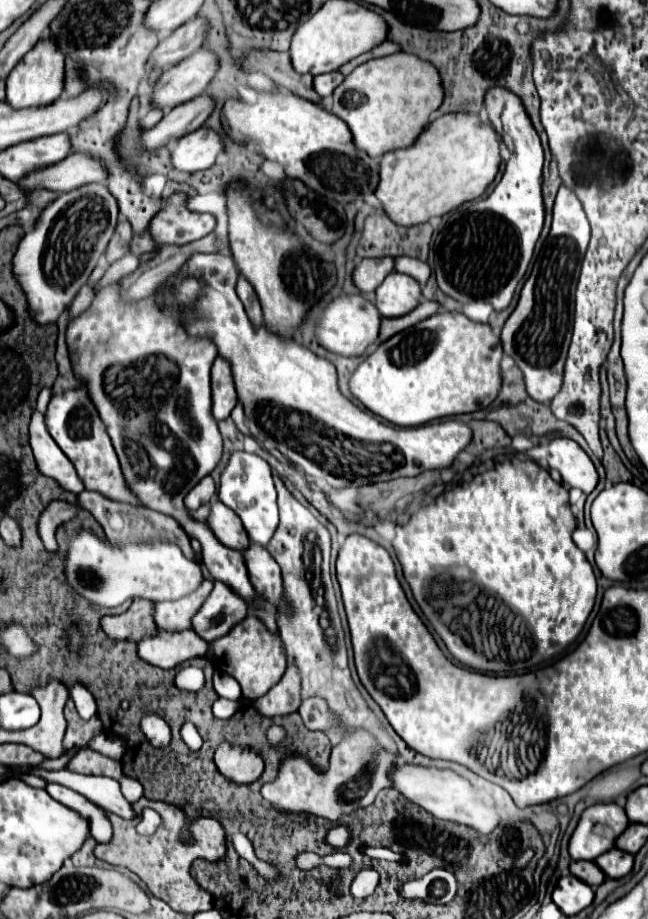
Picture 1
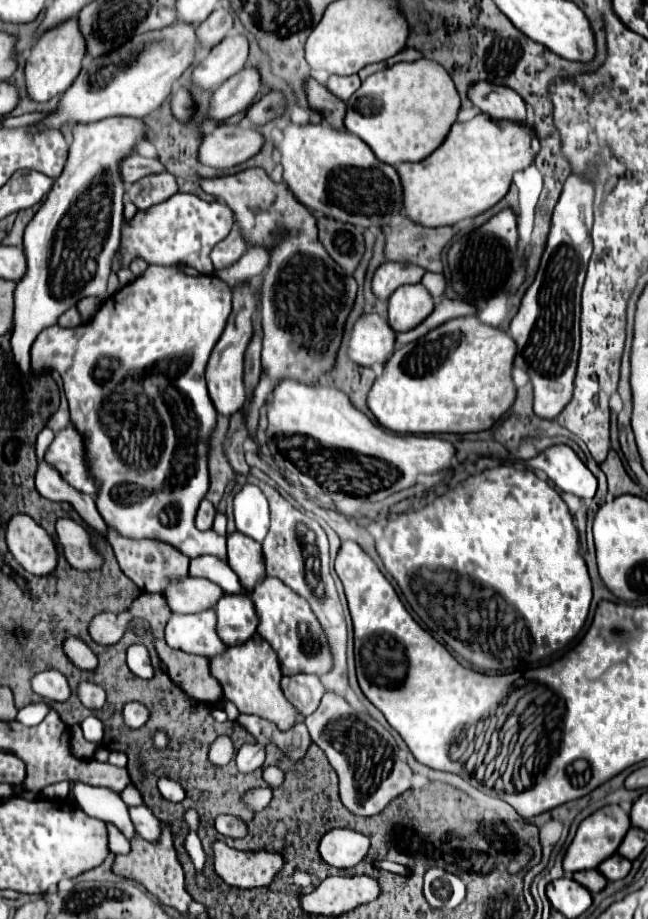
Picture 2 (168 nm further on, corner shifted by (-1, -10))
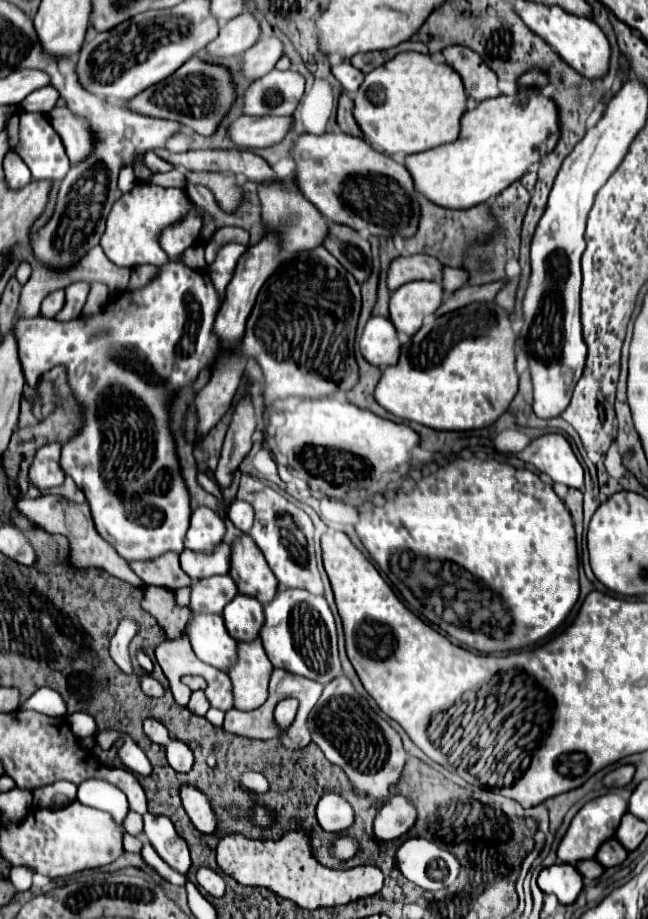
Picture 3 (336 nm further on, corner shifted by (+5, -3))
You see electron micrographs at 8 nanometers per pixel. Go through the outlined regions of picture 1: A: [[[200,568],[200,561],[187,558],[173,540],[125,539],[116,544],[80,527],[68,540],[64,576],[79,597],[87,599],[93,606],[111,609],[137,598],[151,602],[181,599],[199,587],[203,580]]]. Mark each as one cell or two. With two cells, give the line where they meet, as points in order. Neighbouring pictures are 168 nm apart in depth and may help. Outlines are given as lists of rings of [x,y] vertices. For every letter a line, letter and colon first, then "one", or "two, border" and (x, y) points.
A: one

